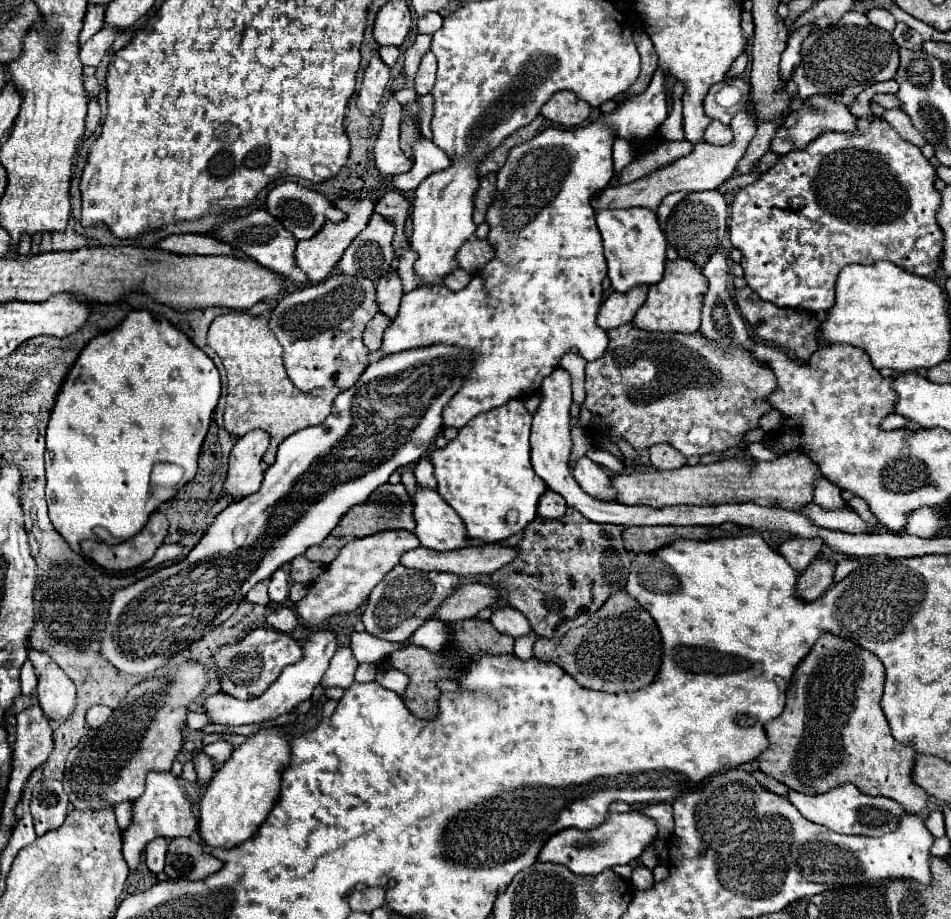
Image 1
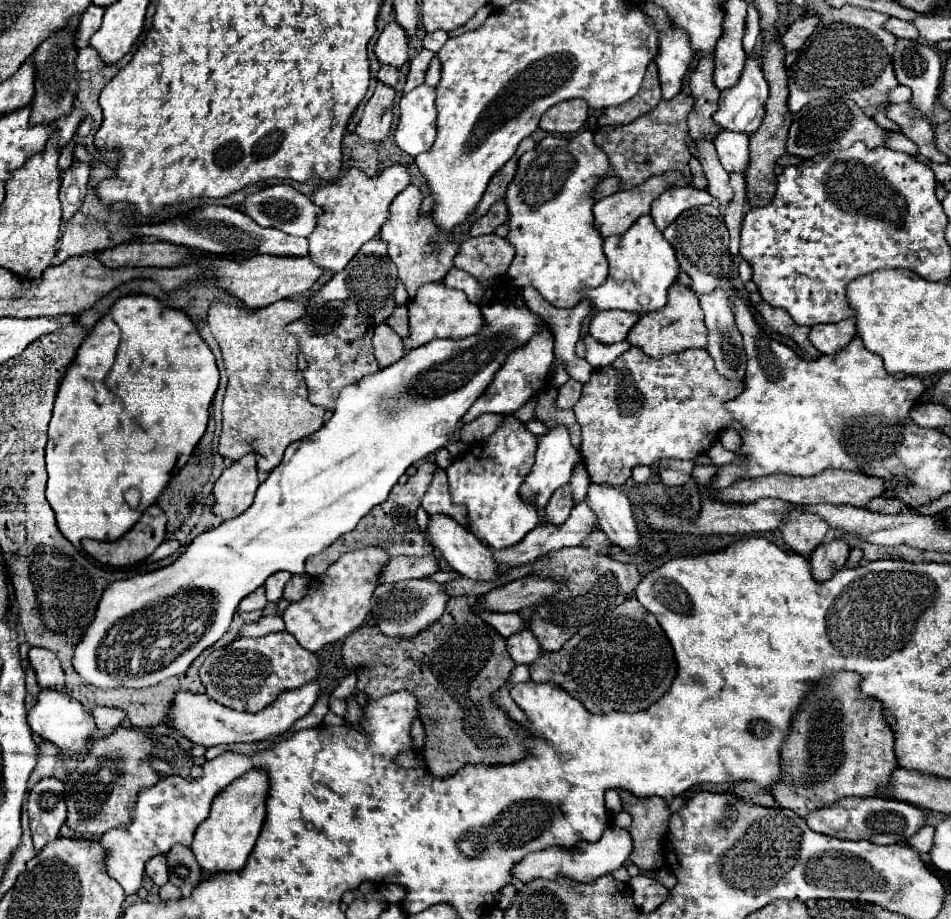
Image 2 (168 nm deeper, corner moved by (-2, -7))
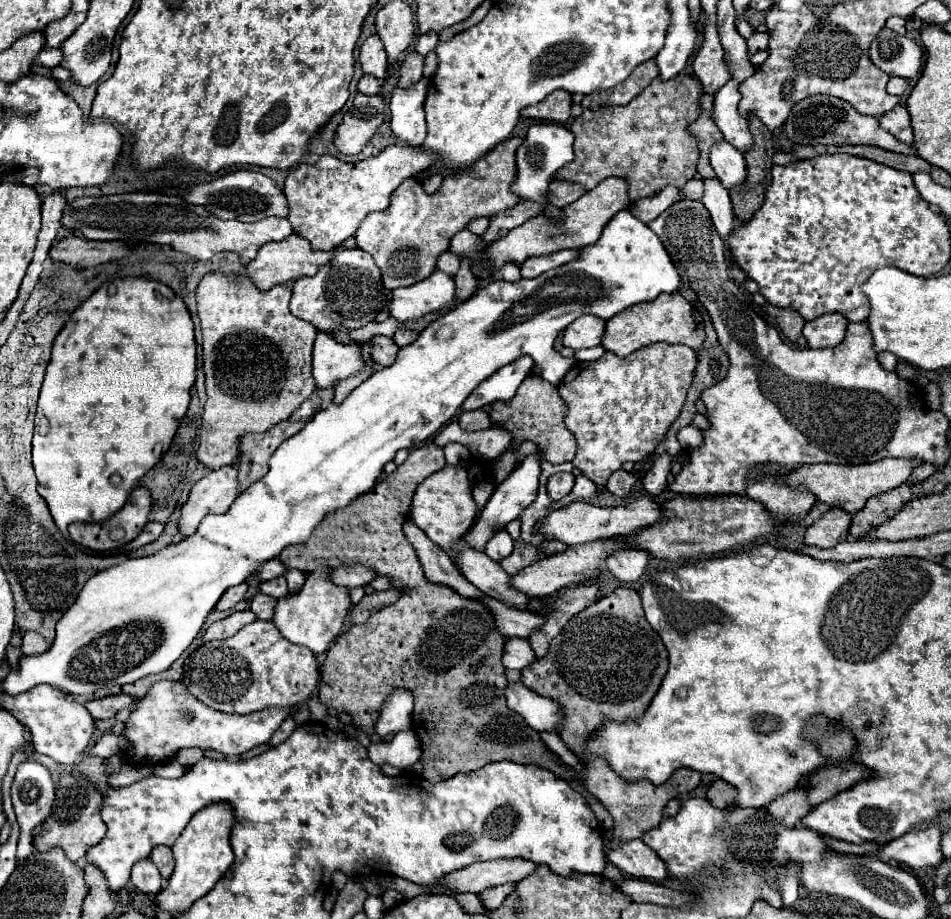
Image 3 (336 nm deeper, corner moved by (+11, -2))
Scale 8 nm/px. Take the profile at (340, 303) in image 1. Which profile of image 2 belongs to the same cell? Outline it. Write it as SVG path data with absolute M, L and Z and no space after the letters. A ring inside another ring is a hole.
M332 301L328 305L316 305L314 311L306 311L298 321L286 325L286 333L294 335L298 339L298 371L304 375L306 387L308 387L308 399L314 405L320 405L328 411L334 409L338 393L350 385L362 379L368 373L378 371L378 361L372 353L372 333L374 333L374 317L370 313L362 313L356 303L348 301Z

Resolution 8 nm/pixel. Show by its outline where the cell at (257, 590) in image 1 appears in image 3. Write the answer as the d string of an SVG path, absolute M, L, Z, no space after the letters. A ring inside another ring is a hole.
M243 582L243 584L239 584L239 586L227 588L227 590L225 590L225 594L221 596L221 600L217 602L215 610L231 610L239 600L243 600L245 592L247 592L247 584L245 584L245 582Z

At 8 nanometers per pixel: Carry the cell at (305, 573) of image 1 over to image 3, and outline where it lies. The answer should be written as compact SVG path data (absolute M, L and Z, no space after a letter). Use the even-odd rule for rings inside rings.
M279 576L279 578L273 578L273 580L267 580L267 582L261 582L261 592L267 594L267 596L273 596L273 598L283 598L289 594L287 590L287 580L285 576Z

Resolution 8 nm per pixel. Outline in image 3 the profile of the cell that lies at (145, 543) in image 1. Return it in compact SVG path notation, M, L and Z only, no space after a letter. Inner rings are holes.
M137 486L129 494L125 506L119 512L115 512L113 516L109 516L107 520L97 522L97 524L73 522L73 524L69 524L69 534L77 544L81 544L81 546L85 546L89 550L97 550L97 552L117 550L117 548L123 548L127 542L131 542L143 530L143 526L149 520L149 512L151 512L151 494L149 494L149 490L145 486Z

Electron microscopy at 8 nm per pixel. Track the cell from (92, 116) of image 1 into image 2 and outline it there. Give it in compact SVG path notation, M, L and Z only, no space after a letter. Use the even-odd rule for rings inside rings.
M74 161L64 173L62 173L62 187L60 187L60 201L64 207L64 215L62 219L68 221L82 205L84 197L86 197L86 183L88 183L88 171L90 167L78 165L78 161Z

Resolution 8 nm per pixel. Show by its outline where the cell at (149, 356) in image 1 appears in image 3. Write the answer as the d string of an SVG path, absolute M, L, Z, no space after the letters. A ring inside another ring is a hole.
M127 276L127 278L117 278L111 282L105 282L103 286L99 286L67 320L67 324L63 326L63 330L57 334L55 344L53 344L53 354L51 354L51 362L47 366L47 374L43 380L43 388L41 388L41 396L37 403L35 415L35 428L33 435L33 467L39 486L37 492L45 498L53 520L57 524L57 528L67 534L67 526L73 520L87 520L87 522L97 522L97 520L105 520L105 516L111 516L117 508L121 508L121 504L125 504L129 492L135 488L137 480L149 472L159 458L167 452L181 418L187 412L189 400L191 400L191 386L195 384L195 338L193 338L193 320L191 314L185 306L185 302L181 298L177 298L165 284L143 278L143 276ZM111 474L119 474L121 476L121 484L115 486L111 484Z

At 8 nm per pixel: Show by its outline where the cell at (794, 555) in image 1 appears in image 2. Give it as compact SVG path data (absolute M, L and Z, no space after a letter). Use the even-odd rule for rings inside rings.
M794 513L786 525L782 525L784 543L802 557L810 557L812 551L824 543L828 525L820 517L810 517L808 513Z

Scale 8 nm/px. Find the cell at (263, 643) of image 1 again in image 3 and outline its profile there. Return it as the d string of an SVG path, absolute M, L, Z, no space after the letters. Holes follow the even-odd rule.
M255 620L231 638L199 646L185 660L183 684L213 710L251 714L265 708L295 708L309 700L319 684L319 666L309 648L285 640L273 622Z

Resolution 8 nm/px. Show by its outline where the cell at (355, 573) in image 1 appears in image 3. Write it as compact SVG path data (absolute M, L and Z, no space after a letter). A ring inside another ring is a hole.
M319 568L317 572L307 574L305 586L301 588L299 594L287 594L277 602L273 622L289 642L307 646L311 652L319 654L325 652L329 644L339 636L343 622L349 614L349 608L351 608L349 590L329 584L325 580L325 568Z

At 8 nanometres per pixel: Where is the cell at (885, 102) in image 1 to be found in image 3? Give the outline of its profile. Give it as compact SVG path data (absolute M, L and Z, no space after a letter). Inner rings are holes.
M899 104L891 112L887 112L883 118L879 118L879 124L887 132L891 132L897 140L901 140L905 144L913 144L913 128L911 128L909 112L905 106Z

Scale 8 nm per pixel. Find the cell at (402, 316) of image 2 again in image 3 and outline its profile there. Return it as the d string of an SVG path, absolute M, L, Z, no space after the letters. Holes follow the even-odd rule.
M401 328L401 330L395 332L393 340L395 340L397 346L407 346L407 344L413 344L417 340L417 336L419 336L417 330L405 330L405 328Z

